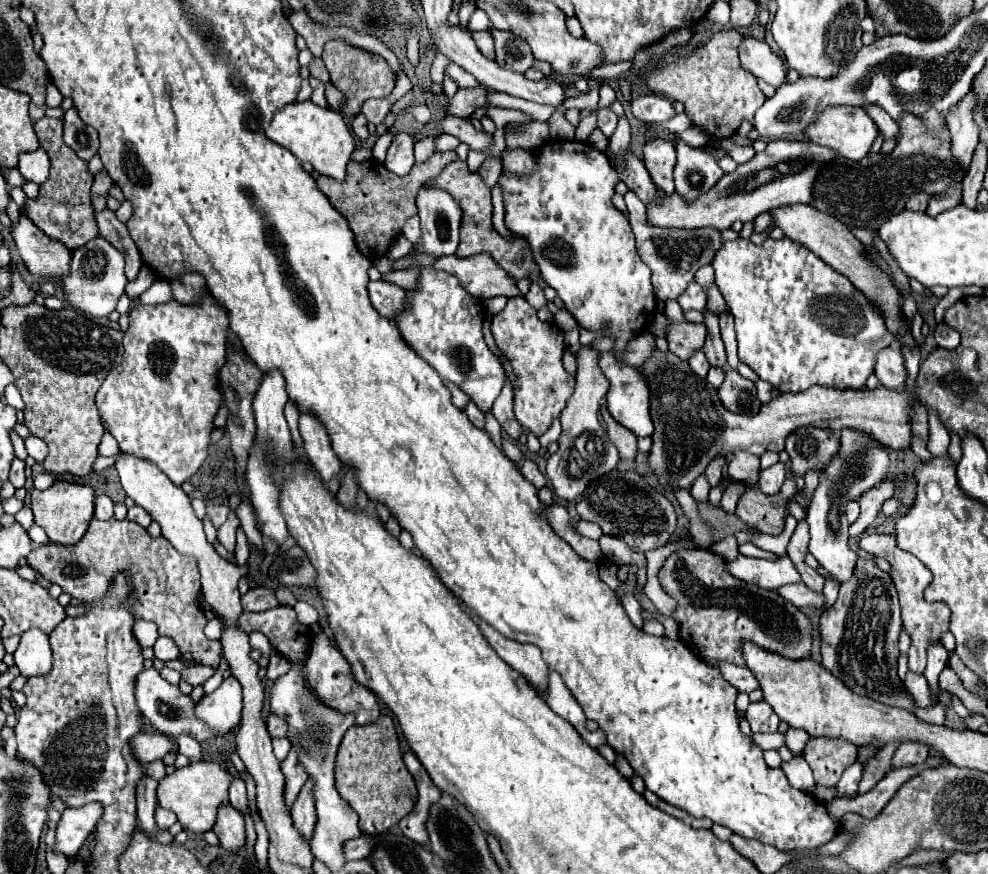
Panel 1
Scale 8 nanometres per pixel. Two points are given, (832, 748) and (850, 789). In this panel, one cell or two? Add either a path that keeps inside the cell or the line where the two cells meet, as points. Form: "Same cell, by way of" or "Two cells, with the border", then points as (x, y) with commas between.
Two cells, with the border (836, 788), (838, 781), (842, 778), (843, 772), (850, 765), (852, 765), (852, 763), (855, 763), (858, 760)

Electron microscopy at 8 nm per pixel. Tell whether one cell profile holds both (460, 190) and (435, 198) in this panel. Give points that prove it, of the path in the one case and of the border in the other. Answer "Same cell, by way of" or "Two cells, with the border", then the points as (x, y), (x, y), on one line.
Two cells, with the border (430, 183), (448, 191), (462, 208), (459, 245), (456, 254)

